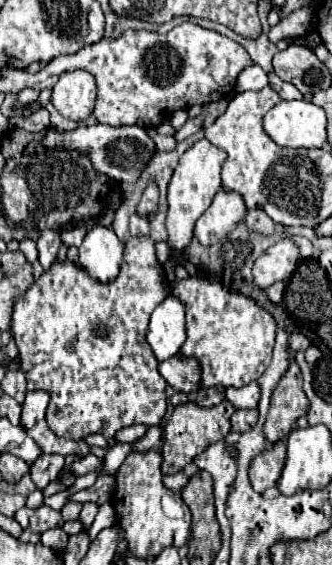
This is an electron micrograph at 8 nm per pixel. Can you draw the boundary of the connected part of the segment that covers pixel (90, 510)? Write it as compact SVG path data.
M86 502L86 504L84 504L84 508L82 508L82 512L80 512L80 518L78 518L78 520L82 522L84 530L90 530L96 512L98 512L98 506L96 506L96 504L92 504L92 502Z

